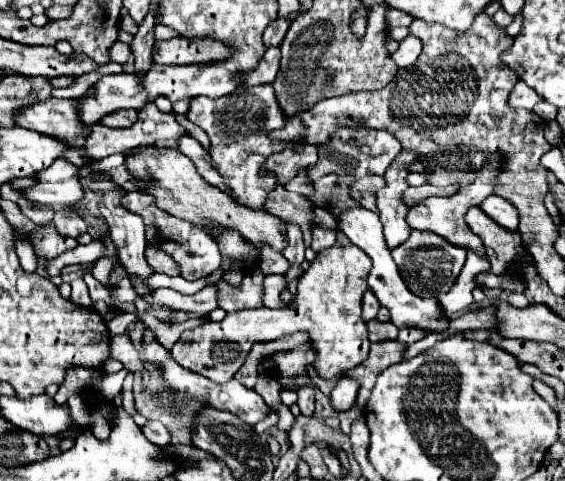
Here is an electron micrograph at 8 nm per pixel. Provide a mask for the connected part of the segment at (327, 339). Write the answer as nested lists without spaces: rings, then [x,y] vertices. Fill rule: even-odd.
[[[338,230],[336,244],[322,248],[310,268],[300,276],[294,310],[256,308],[226,314],[222,322],[208,322],[208,326],[186,330],[170,352],[180,366],[200,372],[212,382],[222,384],[228,382],[244,364],[252,342],[270,342],[284,334],[306,330],[310,332],[310,342],[318,350],[314,370],[324,378],[336,380],[346,370],[368,358],[370,340],[366,322],[362,318],[362,296],[368,290],[366,278],[370,268],[370,256],[346,240],[346,236]]]

